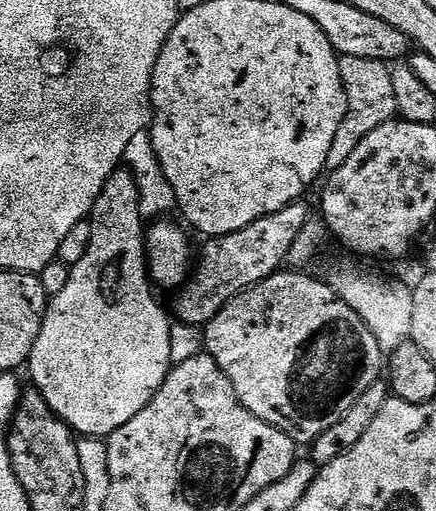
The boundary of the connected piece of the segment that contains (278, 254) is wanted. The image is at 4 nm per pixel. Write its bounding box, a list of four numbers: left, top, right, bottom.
[172,201,312,328]

